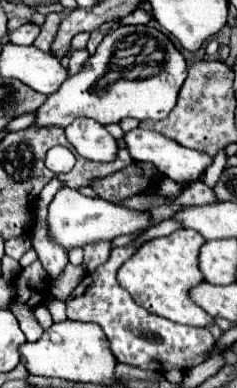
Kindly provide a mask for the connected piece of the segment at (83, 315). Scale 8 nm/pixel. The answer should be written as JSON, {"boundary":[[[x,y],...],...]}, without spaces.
{"boundary":[[[122,246],[112,248],[110,258],[98,266],[92,274],[86,274],[82,282],[74,288],[74,292],[68,296],[68,318],[70,320],[82,320],[82,322],[96,322],[104,330],[112,354],[118,358],[118,362],[134,364],[144,370],[156,370],[166,372],[174,366],[186,370],[196,364],[200,364],[210,348],[214,346],[216,338],[210,334],[208,328],[194,328],[176,324],[172,320],[166,320],[162,316],[154,316],[140,308],[132,296],[116,282],[116,270],[124,262],[124,258],[130,258],[136,252],[136,246]]]}

